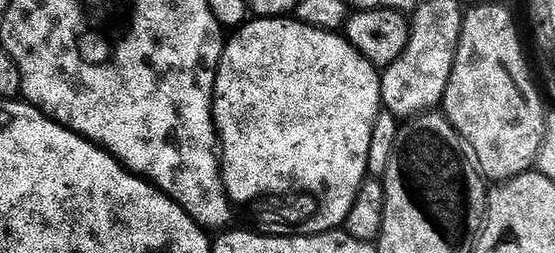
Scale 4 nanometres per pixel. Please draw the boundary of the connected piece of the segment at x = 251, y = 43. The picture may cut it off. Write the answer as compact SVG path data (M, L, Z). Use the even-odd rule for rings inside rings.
M291 16L282 18L255 18L243 27L240 25L234 31L235 35L226 39L223 55L219 61L219 70L215 73L215 97L211 103L211 115L215 119L215 128L221 139L221 177L223 189L229 195L232 203L239 198L256 196L278 196L280 194L294 195L298 192L321 200L321 216L315 218L315 227L319 234L340 229L349 216L349 208L353 208L353 200L359 191L359 185L368 177L367 161L369 160L369 140L373 140L373 124L381 112L379 96L380 71L367 58L361 57L342 33L329 30L318 30L307 26ZM243 173L243 178L237 175Z

